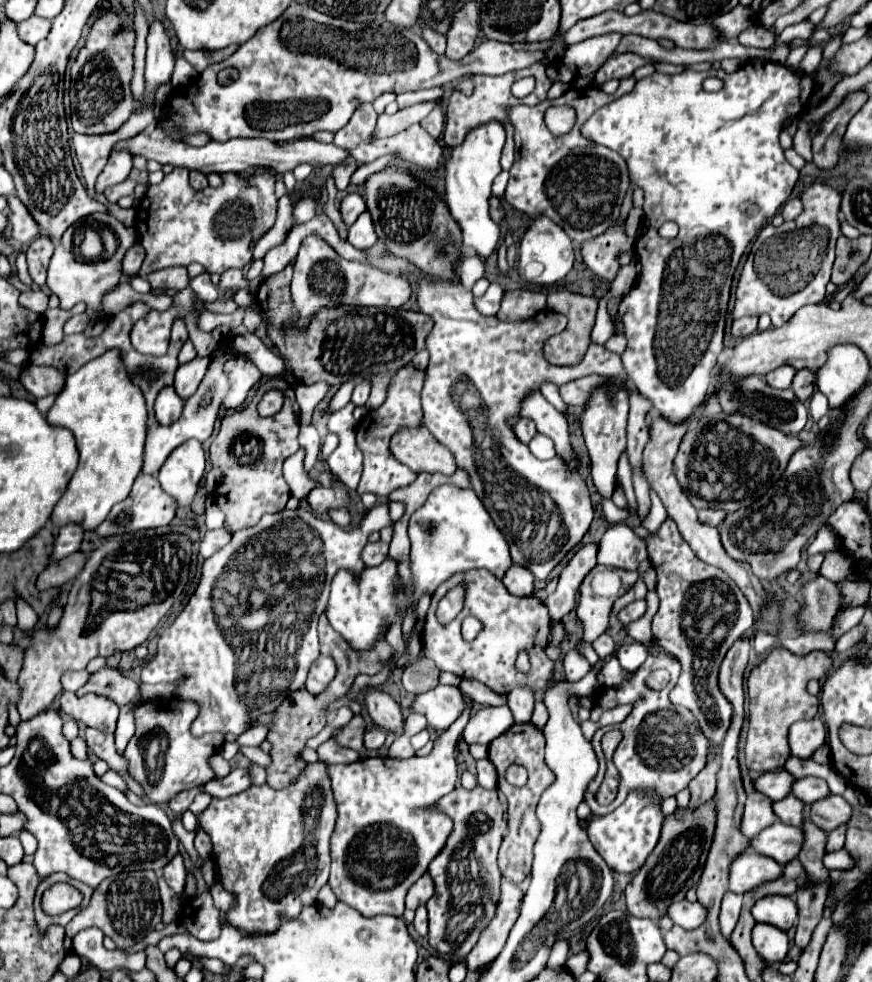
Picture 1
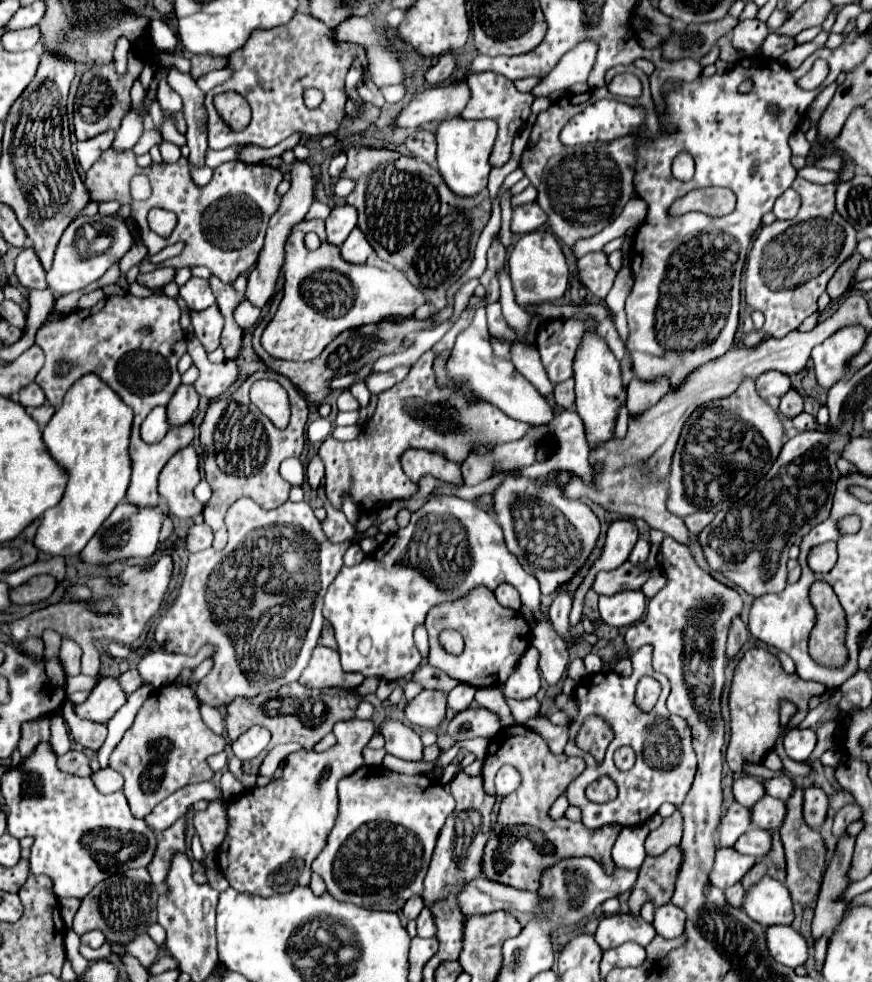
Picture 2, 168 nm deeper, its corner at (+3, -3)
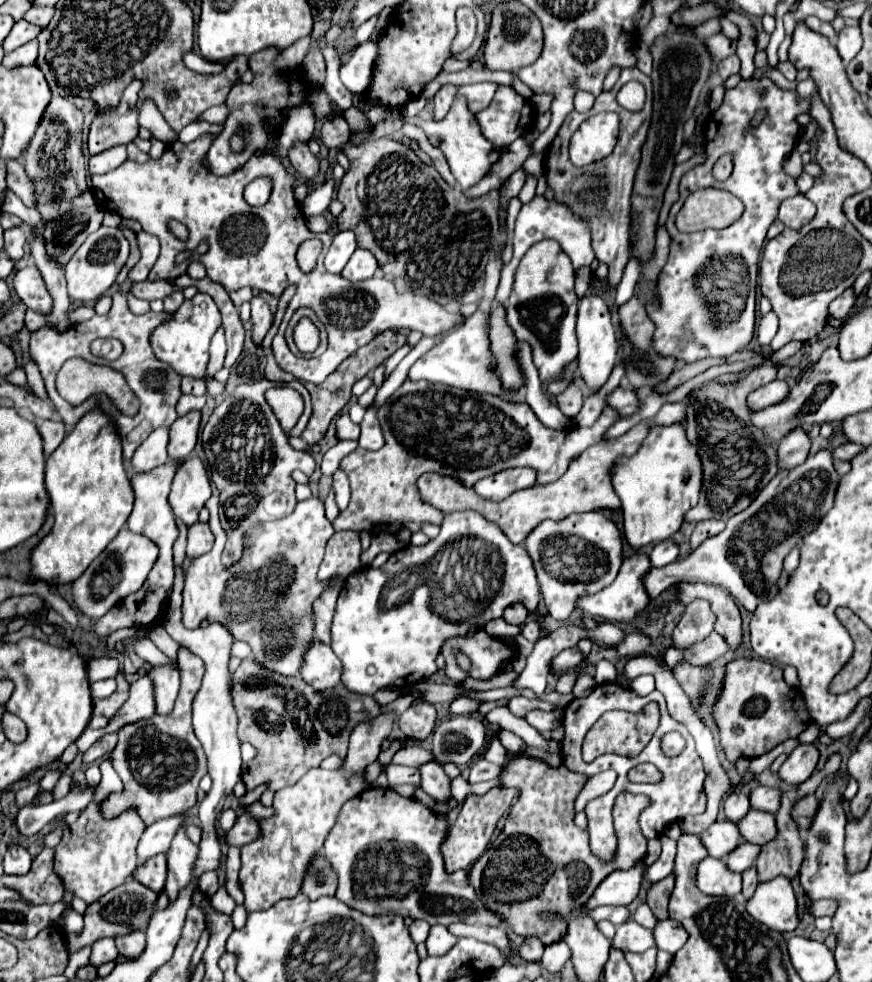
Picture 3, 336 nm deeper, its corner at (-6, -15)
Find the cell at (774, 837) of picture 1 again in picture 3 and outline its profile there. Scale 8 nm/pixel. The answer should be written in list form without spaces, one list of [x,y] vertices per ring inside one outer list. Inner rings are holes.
[[[741,842],[741,844],[725,858],[725,864],[727,864],[727,868],[733,870],[733,872],[743,872],[743,870],[747,870],[749,866],[755,864],[759,850],[761,850],[761,848],[755,846],[755,844]]]

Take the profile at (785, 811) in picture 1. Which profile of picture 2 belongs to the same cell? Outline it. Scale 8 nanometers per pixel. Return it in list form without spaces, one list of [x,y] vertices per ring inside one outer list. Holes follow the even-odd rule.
[[[764,796],[760,802],[756,802],[752,806],[752,822],[758,828],[764,830],[778,830],[780,824],[784,822],[786,816],[786,808],[782,800],[776,800],[772,796]]]

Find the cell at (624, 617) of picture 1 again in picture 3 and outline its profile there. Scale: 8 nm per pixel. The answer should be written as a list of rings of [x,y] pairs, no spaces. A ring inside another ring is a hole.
[[[643,552],[631,554],[629,558],[623,560],[623,566],[621,566],[619,576],[615,578],[615,582],[611,586],[603,588],[597,594],[585,594],[585,596],[581,596],[577,600],[577,608],[585,610],[593,618],[605,618],[605,620],[615,622],[615,624],[633,622],[637,616],[641,616],[641,612],[645,610],[645,606],[651,602],[651,598],[649,598],[649,594],[645,592],[645,586],[643,586],[645,572],[649,572],[649,570],[651,570],[651,560],[649,560],[647,554],[643,554]]]

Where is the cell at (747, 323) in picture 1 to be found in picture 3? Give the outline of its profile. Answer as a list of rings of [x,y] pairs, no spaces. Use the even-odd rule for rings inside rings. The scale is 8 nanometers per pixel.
[[[771,310],[769,314],[765,314],[757,326],[757,338],[759,338],[759,344],[767,346],[773,336],[777,334],[777,314]]]

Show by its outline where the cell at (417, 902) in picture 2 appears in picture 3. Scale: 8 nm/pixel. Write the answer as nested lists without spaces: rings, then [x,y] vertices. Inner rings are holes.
[[[413,920],[411,926],[409,926],[409,932],[411,932],[411,938],[413,938],[415,944],[425,942],[427,940],[427,932],[429,932],[429,924],[425,920]]]

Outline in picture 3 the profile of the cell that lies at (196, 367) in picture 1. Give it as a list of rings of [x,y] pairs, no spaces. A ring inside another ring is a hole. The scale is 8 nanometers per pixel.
[[[189,412],[177,418],[169,428],[169,460],[175,464],[183,464],[197,444],[201,412]]]

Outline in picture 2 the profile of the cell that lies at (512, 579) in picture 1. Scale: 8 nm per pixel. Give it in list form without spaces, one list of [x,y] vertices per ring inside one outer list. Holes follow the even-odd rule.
[[[500,584],[496,590],[494,590],[494,594],[496,594],[496,600],[502,604],[502,606],[506,606],[506,608],[514,608],[514,610],[520,610],[520,594],[516,592],[516,588],[512,588],[510,584]]]

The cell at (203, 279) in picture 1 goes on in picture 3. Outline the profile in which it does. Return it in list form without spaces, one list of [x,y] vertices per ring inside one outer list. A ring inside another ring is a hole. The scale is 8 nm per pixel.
[[[197,292],[191,300],[185,300],[177,312],[165,324],[159,324],[151,336],[151,348],[157,360],[169,364],[179,376],[203,378],[209,360],[209,342],[221,326],[221,314],[215,300],[209,294]]]

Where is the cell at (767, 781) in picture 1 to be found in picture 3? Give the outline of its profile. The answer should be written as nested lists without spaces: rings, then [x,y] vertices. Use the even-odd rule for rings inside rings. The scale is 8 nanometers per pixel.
[[[733,792],[727,796],[725,804],[723,804],[723,810],[725,810],[725,816],[727,820],[731,822],[739,822],[747,812],[749,812],[749,796],[743,794],[743,792]]]

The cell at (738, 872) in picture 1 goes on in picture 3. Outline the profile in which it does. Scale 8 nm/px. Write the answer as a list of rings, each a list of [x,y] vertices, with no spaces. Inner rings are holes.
[[[707,856],[697,866],[697,886],[707,896],[735,896],[741,892],[741,874],[731,872],[723,860]]]

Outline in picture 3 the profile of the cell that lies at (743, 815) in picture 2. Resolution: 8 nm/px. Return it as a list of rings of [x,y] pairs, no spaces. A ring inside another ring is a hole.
[[[715,822],[707,830],[701,832],[701,844],[707,854],[713,858],[725,858],[737,844],[741,842],[741,834],[733,822]]]

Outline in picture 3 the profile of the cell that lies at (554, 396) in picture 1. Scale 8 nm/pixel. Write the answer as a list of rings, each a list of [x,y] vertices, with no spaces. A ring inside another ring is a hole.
[[[535,196],[531,202],[523,204],[517,220],[515,220],[515,230],[513,230],[513,258],[511,262],[507,262],[501,270],[501,282],[497,288],[497,302],[505,302],[511,294],[513,288],[513,280],[515,280],[515,270],[519,260],[523,258],[523,254],[535,244],[541,242],[545,238],[555,238],[561,248],[569,254],[573,268],[581,268],[585,264],[591,264],[595,260],[595,254],[591,247],[591,235],[587,220],[577,218],[575,212],[571,212],[569,206],[557,202],[557,200],[547,200],[545,196]]]

